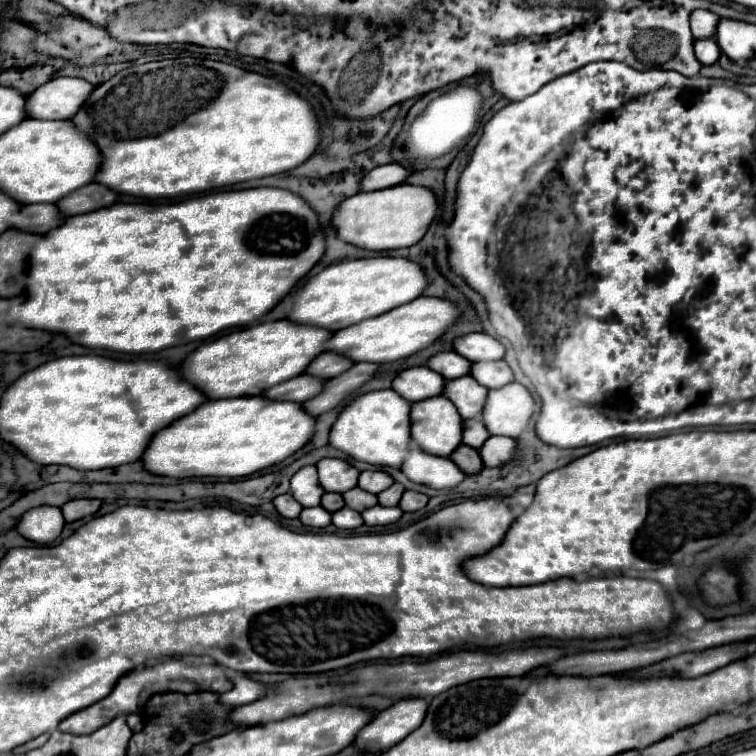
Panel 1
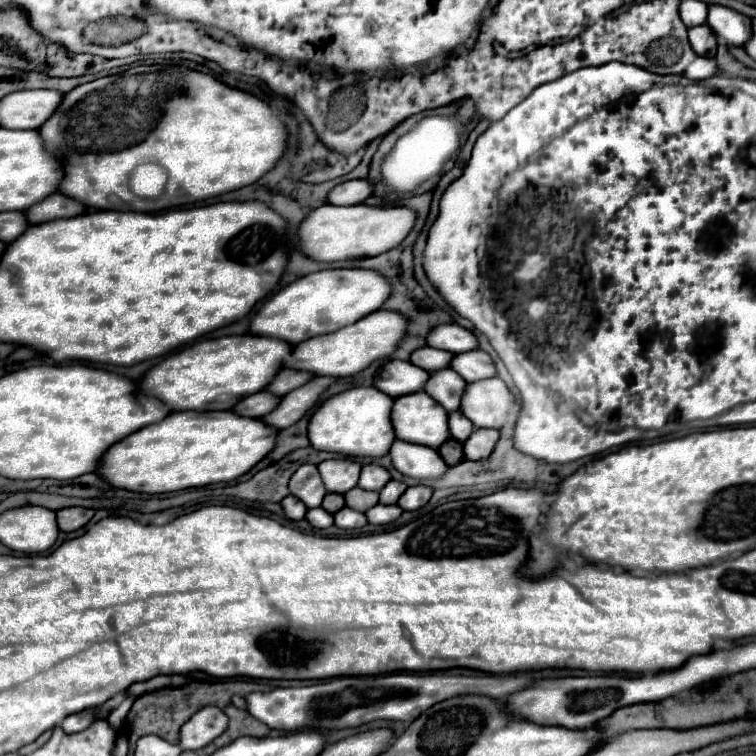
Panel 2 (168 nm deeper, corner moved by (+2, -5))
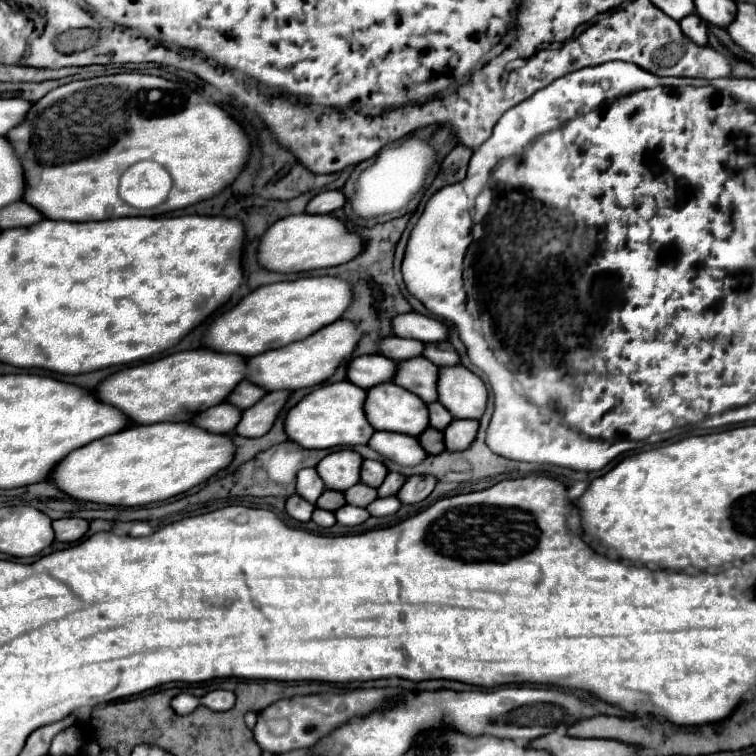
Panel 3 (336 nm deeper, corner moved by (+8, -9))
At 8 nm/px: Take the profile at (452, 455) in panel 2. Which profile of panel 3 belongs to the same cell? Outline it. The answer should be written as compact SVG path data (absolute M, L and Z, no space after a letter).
M427 427L427 429L419 435L419 443L423 445L423 449L425 449L429 455L441 453L441 451L445 449L445 445L443 445L443 433L437 431L435 427Z

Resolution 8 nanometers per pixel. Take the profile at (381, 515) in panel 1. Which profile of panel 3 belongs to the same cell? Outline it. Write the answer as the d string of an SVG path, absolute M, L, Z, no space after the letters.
M377 497L375 501L371 501L371 505L367 505L367 511L373 517L385 517L385 515L393 515L399 509L401 501L397 497Z

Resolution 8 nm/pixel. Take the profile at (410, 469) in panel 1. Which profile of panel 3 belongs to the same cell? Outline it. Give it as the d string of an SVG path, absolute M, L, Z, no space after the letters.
M375 431L371 435L369 447L375 449L377 453L381 453L383 457L397 461L401 465L417 465L427 457L427 453L419 445L419 441L415 441L415 437L403 437L403 433Z

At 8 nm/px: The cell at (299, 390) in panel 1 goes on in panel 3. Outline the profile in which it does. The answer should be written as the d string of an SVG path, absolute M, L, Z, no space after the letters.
M219 403L219 405L195 415L191 419L191 423L209 433L229 433L235 429L239 419L241 419L241 409L235 409L229 403Z

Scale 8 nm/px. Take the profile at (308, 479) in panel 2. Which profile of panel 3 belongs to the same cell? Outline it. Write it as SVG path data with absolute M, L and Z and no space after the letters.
M301 469L297 473L297 495L305 497L309 503L315 503L325 491L325 485L315 469Z

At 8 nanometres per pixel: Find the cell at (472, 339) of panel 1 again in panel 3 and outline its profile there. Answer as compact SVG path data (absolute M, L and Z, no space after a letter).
M403 313L401 317L395 317L393 329L397 337L409 337L417 339L421 343L433 343L443 341L447 337L447 327L439 323L437 319L419 315L419 313Z

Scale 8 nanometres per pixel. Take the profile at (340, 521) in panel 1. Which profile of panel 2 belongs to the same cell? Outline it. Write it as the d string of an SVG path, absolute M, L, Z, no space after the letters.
M343 507L343 509L337 511L333 517L335 517L335 525L337 525L339 529L355 529L355 527L367 525L365 515L363 515L363 513L357 513L357 511L349 509L349 507Z

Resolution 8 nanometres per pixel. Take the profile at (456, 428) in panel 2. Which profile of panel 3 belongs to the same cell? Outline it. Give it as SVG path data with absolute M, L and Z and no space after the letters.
M433 401L431 405L427 405L427 409L429 409L429 425L439 431L443 431L453 419L451 413L439 401Z

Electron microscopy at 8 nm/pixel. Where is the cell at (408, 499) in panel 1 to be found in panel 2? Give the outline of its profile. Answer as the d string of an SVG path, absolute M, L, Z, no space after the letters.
M417 485L417 487L409 487L397 501L397 505L401 505L401 509L405 511L415 511L419 507L423 507L429 499L431 499L431 489L429 487L423 487L423 485Z

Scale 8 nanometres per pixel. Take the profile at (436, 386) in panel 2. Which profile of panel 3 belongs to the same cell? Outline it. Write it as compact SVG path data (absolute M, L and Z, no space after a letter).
M413 357L413 361L399 361L395 381L403 389L415 393L425 403L437 401L437 375L439 369L425 357Z

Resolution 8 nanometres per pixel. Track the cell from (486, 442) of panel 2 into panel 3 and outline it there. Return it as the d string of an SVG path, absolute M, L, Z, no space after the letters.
M453 419L451 425L443 431L445 435L445 447L451 451L461 451L471 445L475 439L479 423L475 419Z

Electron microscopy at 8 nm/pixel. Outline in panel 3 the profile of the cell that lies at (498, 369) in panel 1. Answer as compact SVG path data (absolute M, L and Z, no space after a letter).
M437 341L433 345L425 345L423 353L427 353L429 361L435 363L437 367L445 367L445 365L457 365L459 357L453 349L453 345L449 341Z

